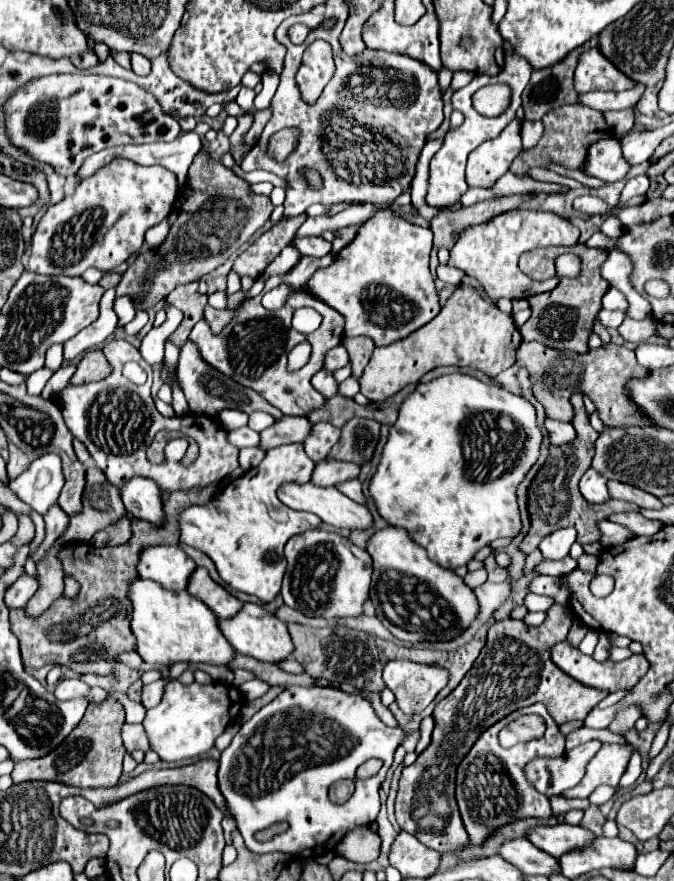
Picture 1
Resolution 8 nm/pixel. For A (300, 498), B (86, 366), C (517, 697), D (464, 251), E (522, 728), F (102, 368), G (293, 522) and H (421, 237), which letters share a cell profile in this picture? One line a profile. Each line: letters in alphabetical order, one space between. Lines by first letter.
A
B F
C
D
E
G
H

